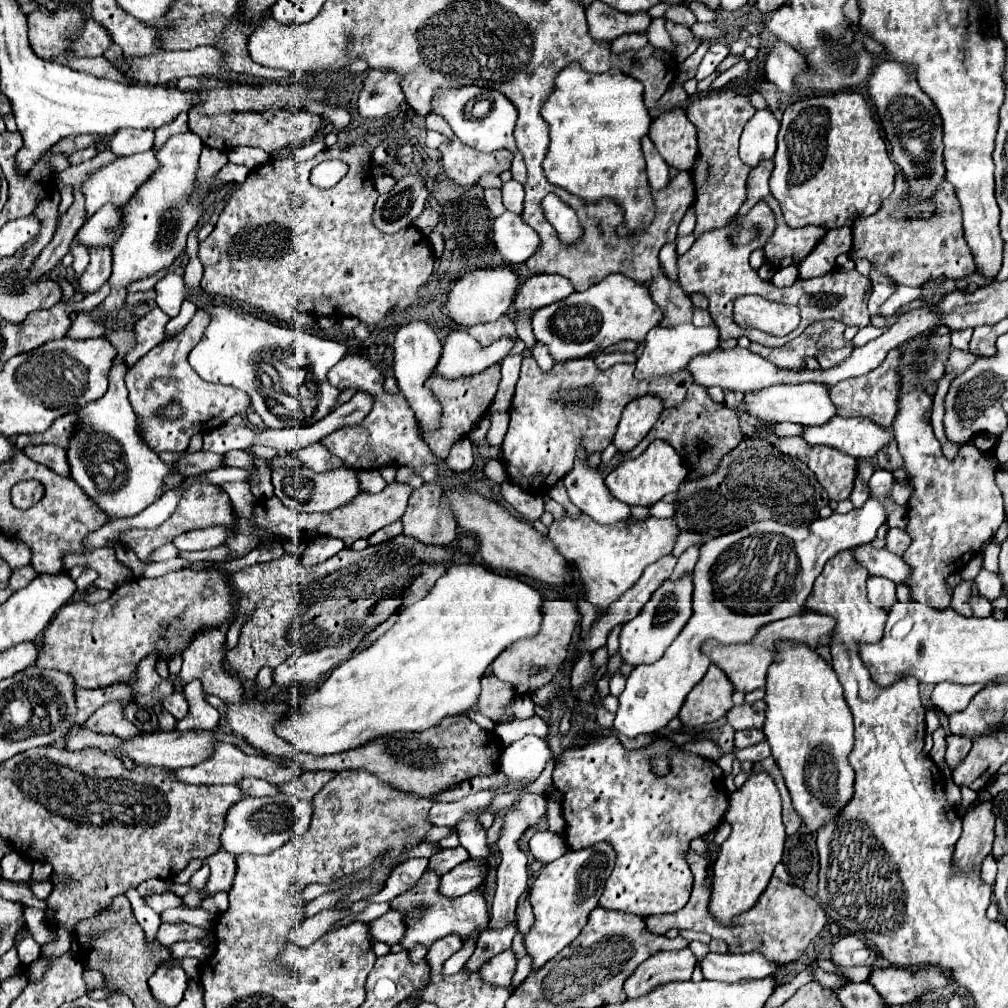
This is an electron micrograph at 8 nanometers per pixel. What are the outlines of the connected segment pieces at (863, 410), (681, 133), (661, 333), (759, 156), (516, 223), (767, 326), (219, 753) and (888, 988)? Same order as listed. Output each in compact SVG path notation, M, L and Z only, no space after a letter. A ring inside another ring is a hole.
M894 348L876 370L872 370L860 378L850 378L850 380L830 388L830 398L834 400L838 414L864 416L864 418L874 420L880 426L886 426L886 428L892 426L892 422L898 414L898 398L900 398L900 390L902 390L902 376L900 376L900 362L898 362L900 356L902 356L902 350Z
M684 108L666 110L654 118L648 136L666 164L676 166L678 170L690 170L694 166L698 154L696 128L688 120Z
M682 324L678 328L652 328L646 336L646 348L636 362L634 376L638 380L646 380L652 376L658 378L658 376L668 376L668 374L686 370L686 366L690 364L692 358L696 358L700 354L710 354L710 352L718 350L718 346L720 346L720 338L718 338L716 326L696 328L694 324Z
M758 110L740 136L740 158L748 166L756 166L762 160L772 160L776 152L776 134L780 122L770 110Z
M510 210L494 220L492 240L502 258L510 264L526 262L538 248L538 234ZM506 222L506 228L504 228Z
M742 296L734 302L734 321L772 336L786 336L800 324L798 308L782 302L768 302L760 296Z
M218 744L216 746L216 752L210 760L204 760L202 764L196 764L196 766L190 766L190 768L180 768L176 770L176 778L182 780L182 782L188 782L188 784L206 784L206 786L212 786L212 784L236 784L244 778L260 778L260 780L266 780L266 782L272 782L272 784L286 784L288 780L294 780L298 776L298 768L294 766L286 766L286 764L280 764L278 760L270 758L270 756L264 756L264 754L246 754L242 752L238 746L234 744Z
M874 966L868 982L878 988L878 994L892 1006L892 1004L910 1004L918 1000L922 994L938 990L950 984L950 976L938 972L938 968L918 970L916 974L908 972L906 968L896 966Z

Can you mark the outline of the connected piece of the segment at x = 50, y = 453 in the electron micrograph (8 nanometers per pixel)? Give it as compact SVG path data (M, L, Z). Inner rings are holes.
M42 444L42 446L26 446L24 454L32 458L38 464L48 466L62 478L70 478L70 464L64 448L58 448L54 444Z

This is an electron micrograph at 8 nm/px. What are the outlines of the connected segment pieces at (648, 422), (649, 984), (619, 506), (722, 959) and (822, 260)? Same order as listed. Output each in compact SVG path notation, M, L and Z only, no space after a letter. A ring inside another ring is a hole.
M654 396L632 400L624 408L616 434L612 438L612 444L618 448L618 452L630 452L650 432L654 420L662 410L662 402Z
M690 948L674 952L656 952L638 970L634 970L634 974L624 984L624 992L630 1000L640 998L658 986L690 980L694 968L696 956Z
M578 458L574 470L564 478L570 502L578 506L598 524L616 524L630 520L630 506L616 500L604 484L604 476L598 470L590 470L584 458Z
M758 952L750 954L706 954L704 960L698 962L706 980L722 980L722 982L738 982L742 978L766 978L774 972L780 972L782 966L766 960Z
M842 226L826 232L826 236L816 244L816 248L798 264L800 278L822 276L836 266L836 258L852 250L852 228Z

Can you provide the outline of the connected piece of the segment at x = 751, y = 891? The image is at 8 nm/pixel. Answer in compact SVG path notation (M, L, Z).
M764 772L750 776L738 792L730 794L730 812L726 812L726 822L732 824L732 834L720 846L720 854L714 864L708 912L718 924L730 928L738 914L748 912L758 902L772 878L774 866L782 858L786 834L780 818L780 794L774 780Z

